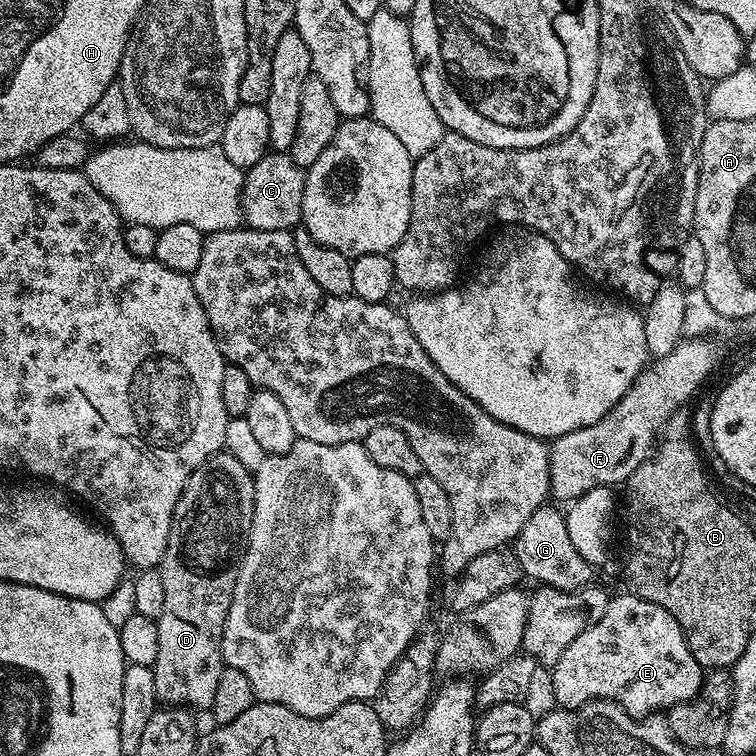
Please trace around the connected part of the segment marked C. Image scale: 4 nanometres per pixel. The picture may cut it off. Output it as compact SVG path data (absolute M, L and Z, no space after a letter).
M268 151L244 177L242 216L247 227L287 232L301 223L305 169L292 161L288 152Z

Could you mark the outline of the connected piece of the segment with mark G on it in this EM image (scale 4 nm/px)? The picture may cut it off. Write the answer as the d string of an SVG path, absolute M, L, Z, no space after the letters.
M545 506L534 510L530 518L526 518L526 526L517 534L514 541L514 551L520 563L521 573L528 576L540 586L557 588L573 592L579 588L589 587L594 568L586 558L579 554L574 543L570 542L565 513L556 508Z

